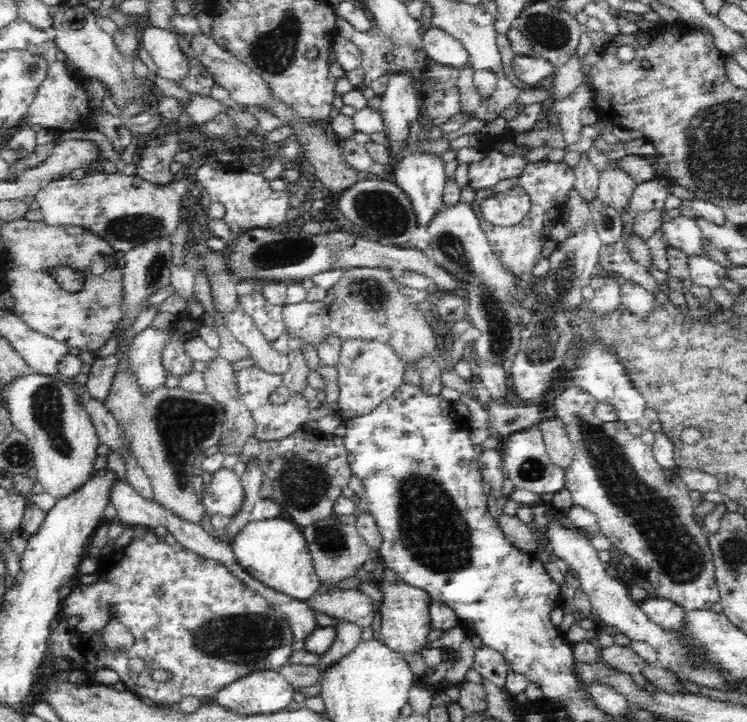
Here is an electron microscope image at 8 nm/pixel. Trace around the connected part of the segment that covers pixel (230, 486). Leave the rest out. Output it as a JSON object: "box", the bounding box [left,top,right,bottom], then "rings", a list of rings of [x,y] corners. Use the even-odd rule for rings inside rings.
{"box":[200,468,246,520],"rings":[[[220,468],[213,473],[210,483],[202,487],[200,498],[208,514],[220,514],[232,520],[245,508],[246,491],[241,476],[233,469]]]}

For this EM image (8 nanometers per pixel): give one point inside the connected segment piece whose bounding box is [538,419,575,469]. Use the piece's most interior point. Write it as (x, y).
(559, 449)

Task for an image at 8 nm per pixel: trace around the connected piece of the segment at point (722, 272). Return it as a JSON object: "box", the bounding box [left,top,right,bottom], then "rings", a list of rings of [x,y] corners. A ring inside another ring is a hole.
{"box":[686,254,728,288],"rings":[[[689,254],[686,262],[689,276],[696,285],[719,288],[728,280],[726,268],[709,256]]]}

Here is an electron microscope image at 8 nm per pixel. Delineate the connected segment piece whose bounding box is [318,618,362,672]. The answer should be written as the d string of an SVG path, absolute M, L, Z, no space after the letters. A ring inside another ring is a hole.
M337 618L336 626L333 627L335 630L334 640L331 642L330 648L327 652L324 652L320 656L320 667L321 672L330 666L330 663L338 662L342 656L350 654L351 650L354 650L354 645L360 640L361 629L358 623L350 622L344 618Z

